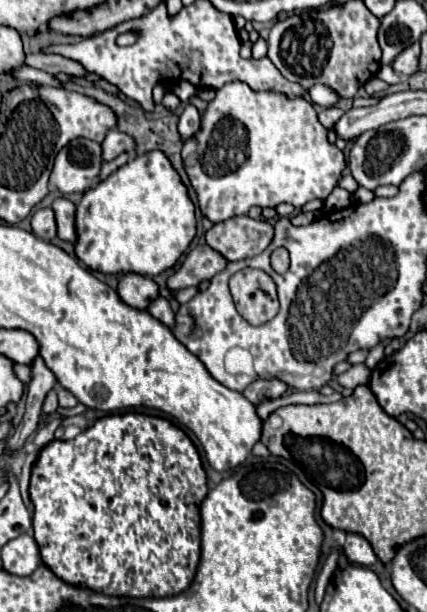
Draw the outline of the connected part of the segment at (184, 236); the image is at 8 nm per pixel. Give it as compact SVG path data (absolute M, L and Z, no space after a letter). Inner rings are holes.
M152 150L128 160L122 168L110 174L96 188L86 190L76 208L76 224L78 224L76 244L78 260L90 266L92 270L104 274L136 272L142 276L156 276L176 264L176 260L186 252L188 244L196 234L194 204L188 196L188 188L180 180L168 156L160 150Z

